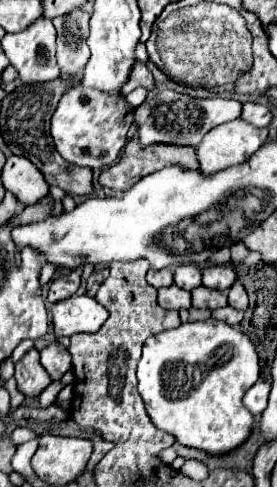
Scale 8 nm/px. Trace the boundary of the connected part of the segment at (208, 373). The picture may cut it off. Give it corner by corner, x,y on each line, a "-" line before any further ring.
209,318
205,322
181,324
175,330
151,336
143,346
137,380
137,392
143,398
151,422
159,430
169,432
181,446
221,456
243,446
253,432
253,414
243,406
241,398
259,380
259,356
251,340
229,324

